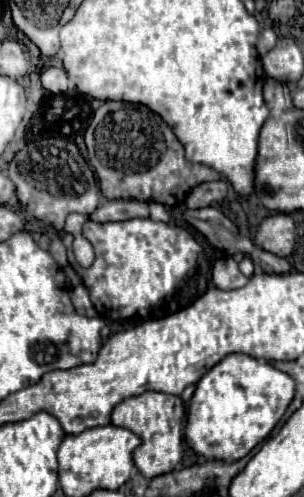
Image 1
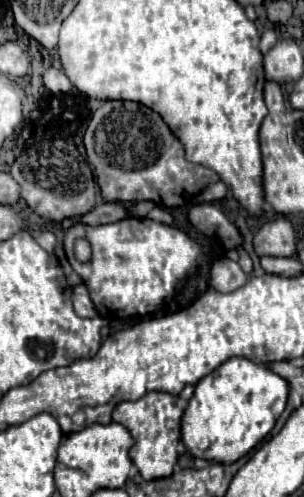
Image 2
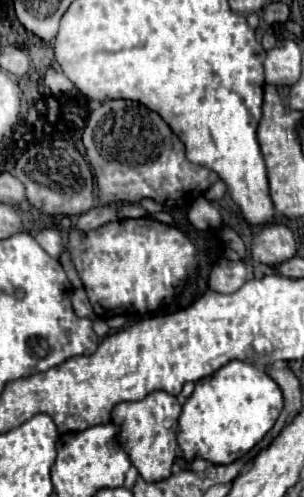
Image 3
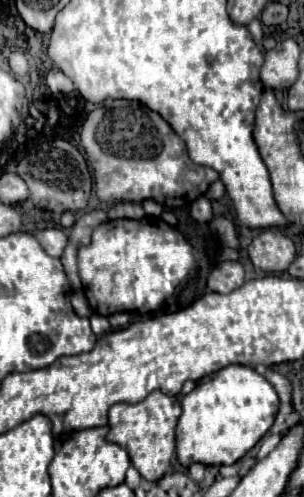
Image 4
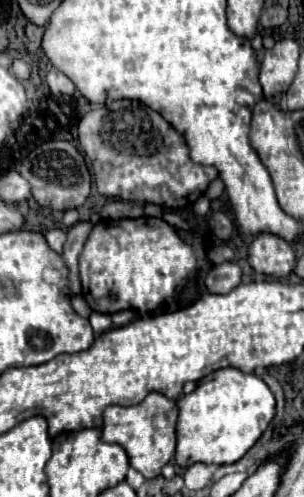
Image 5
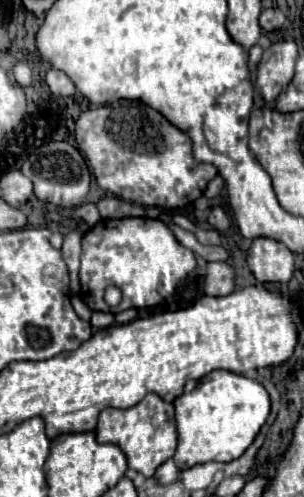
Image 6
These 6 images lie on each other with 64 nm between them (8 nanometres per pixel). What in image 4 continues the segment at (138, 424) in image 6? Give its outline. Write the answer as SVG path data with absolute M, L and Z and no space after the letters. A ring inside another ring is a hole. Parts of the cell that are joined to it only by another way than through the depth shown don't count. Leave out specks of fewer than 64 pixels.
M156 390L148 394L142 402L136 404L114 404L108 412L108 440L114 444L122 446L130 460L132 466L142 474L146 480L160 480L168 468L170 460L176 450L176 440L174 440L174 430L176 422L180 418L180 402L178 398L170 398L164 392Z

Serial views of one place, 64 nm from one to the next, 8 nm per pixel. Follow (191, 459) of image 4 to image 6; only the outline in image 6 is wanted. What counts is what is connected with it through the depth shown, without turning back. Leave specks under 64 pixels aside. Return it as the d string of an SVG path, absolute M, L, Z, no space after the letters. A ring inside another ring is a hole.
M214 370L212 376L174 400L178 448L174 462L180 470L204 462L232 462L254 442L270 416L270 396L266 388L248 376L230 370Z

